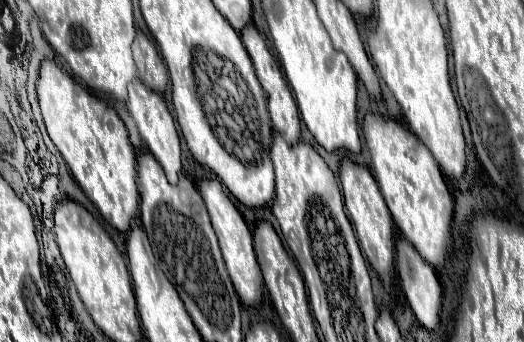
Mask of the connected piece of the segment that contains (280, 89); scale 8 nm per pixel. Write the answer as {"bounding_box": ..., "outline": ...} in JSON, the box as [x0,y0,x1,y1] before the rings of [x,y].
{"bounding_box":[241,23,301,145],"outline":[[[249,23],[249,25],[243,29],[241,41],[243,41],[243,45],[245,45],[245,49],[247,49],[247,53],[249,53],[251,61],[253,61],[257,79],[259,79],[261,87],[265,89],[265,93],[267,93],[267,109],[269,109],[269,115],[271,115],[273,129],[275,129],[277,133],[281,133],[289,145],[295,145],[295,143],[299,141],[299,125],[301,125],[301,121],[299,121],[299,109],[295,109],[293,93],[291,93],[291,89],[289,89],[289,85],[287,85],[283,73],[281,73],[281,67],[279,67],[277,59],[271,55],[271,51],[267,49],[263,37],[259,35],[259,31],[255,29],[253,23]]]}

